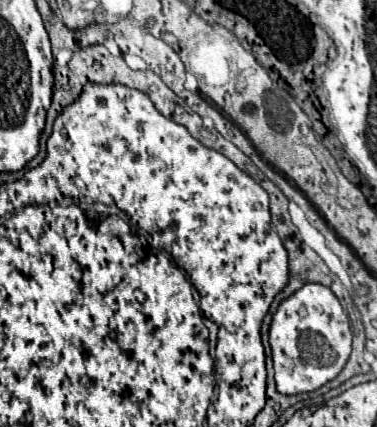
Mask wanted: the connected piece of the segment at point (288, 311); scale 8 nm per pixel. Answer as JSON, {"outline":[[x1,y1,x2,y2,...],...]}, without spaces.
{"outline":[[309,282,285,298,271,320,269,344,277,390,281,394,299,394,321,388,333,380,351,354,351,328,339,298,323,284]]}

